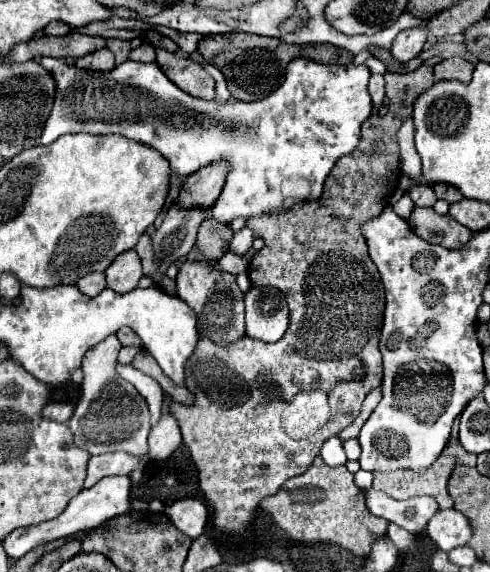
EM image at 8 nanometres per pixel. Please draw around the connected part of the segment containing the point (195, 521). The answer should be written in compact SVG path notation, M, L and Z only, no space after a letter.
M183 498L169 506L169 520L189 538L203 534L209 518L209 508L201 500Z

